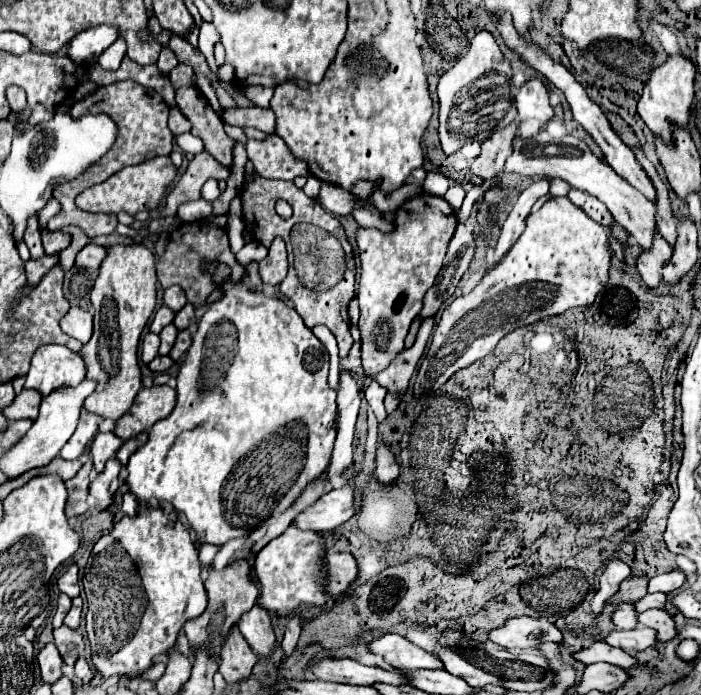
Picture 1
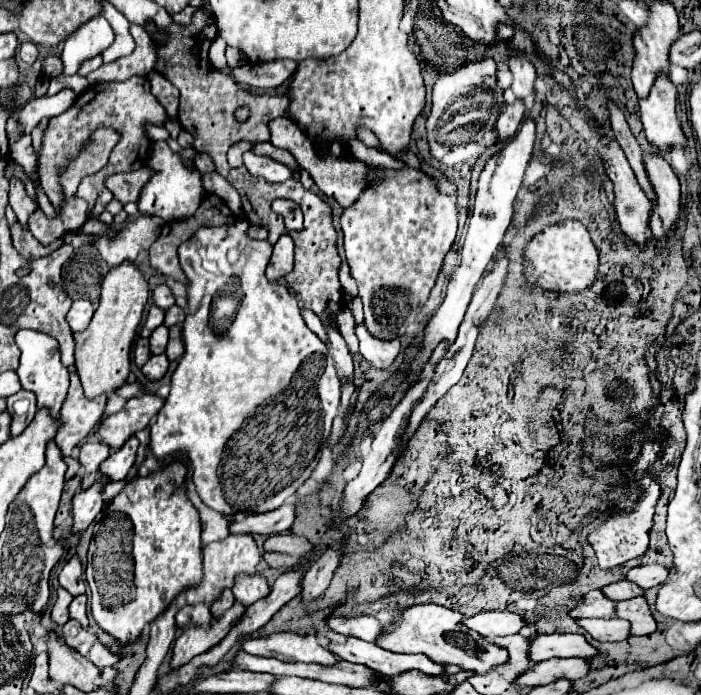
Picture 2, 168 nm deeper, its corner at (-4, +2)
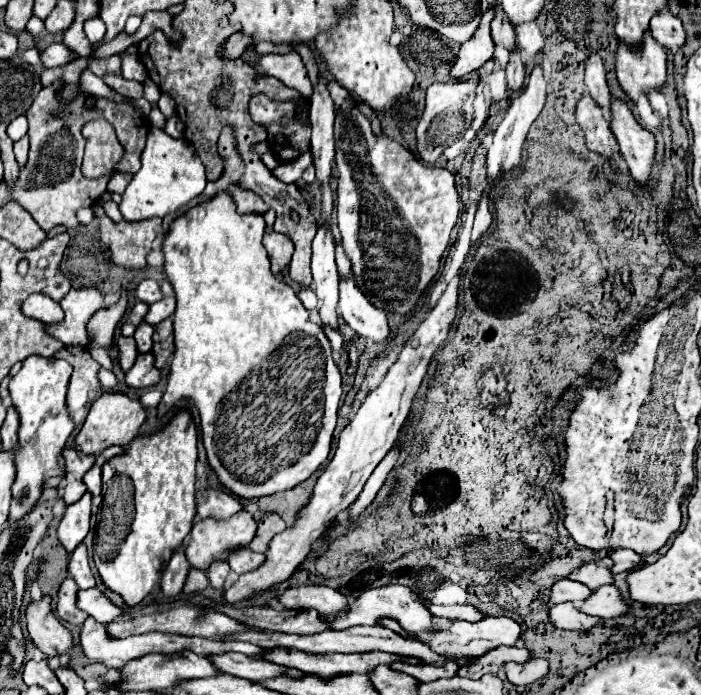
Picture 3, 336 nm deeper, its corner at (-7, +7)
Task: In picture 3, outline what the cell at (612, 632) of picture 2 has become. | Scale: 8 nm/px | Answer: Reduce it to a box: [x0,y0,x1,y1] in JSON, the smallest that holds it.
[550,603,600,631]

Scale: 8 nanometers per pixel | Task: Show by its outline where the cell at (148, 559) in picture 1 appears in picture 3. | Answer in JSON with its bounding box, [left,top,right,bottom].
[94,411,196,607]

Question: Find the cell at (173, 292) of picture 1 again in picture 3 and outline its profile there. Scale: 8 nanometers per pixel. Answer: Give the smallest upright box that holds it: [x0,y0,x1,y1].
[136,279,164,303]

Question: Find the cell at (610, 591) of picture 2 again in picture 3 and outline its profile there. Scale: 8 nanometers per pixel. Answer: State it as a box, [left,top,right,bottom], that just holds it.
[570,557,614,589]

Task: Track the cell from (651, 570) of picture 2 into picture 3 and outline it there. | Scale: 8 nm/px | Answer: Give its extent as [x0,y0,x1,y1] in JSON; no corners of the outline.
[610,549,642,573]

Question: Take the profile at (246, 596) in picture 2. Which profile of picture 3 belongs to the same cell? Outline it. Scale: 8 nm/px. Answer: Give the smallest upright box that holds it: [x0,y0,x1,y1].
[228,549,266,575]

